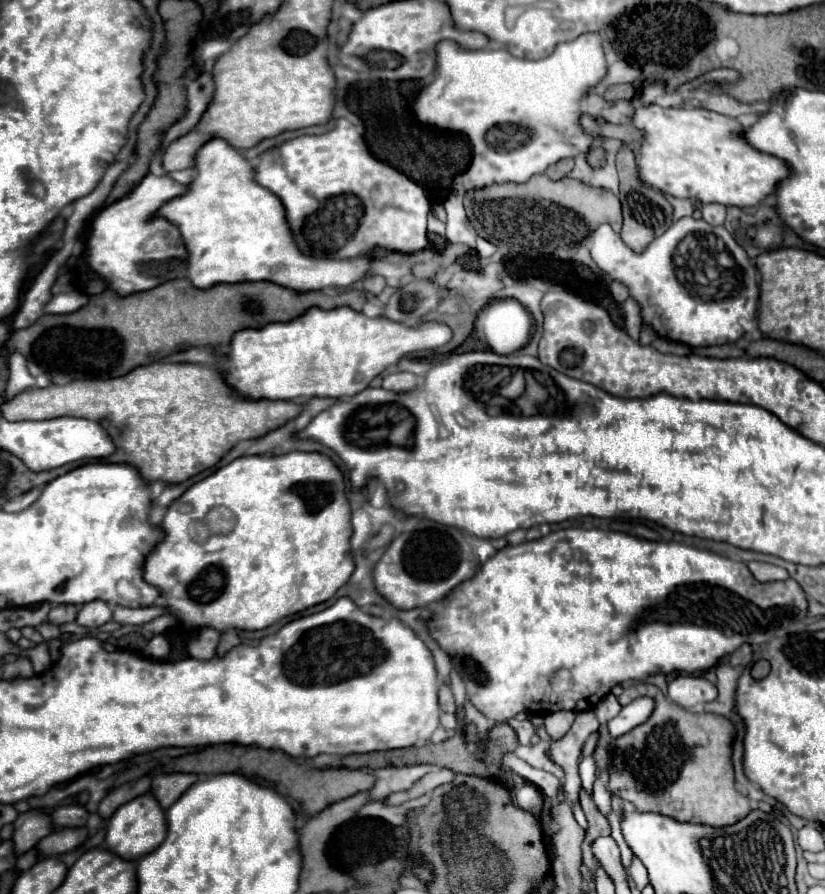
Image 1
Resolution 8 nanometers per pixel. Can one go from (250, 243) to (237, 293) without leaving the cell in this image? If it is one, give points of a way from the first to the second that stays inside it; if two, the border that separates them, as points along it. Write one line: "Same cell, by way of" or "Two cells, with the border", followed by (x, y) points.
Two cells, with the border (187, 276), (193, 283), (193, 286), (200, 289), (209, 289), (217, 284), (269, 281), (297, 292), (308, 292)

